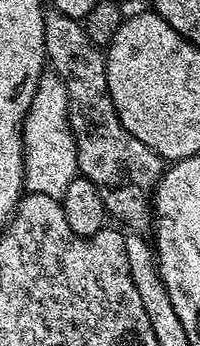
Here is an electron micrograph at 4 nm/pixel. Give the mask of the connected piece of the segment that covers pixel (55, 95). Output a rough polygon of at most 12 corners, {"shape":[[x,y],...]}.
{"shape":[[62,77],[22,122],[24,186],[61,199],[79,177]]}

